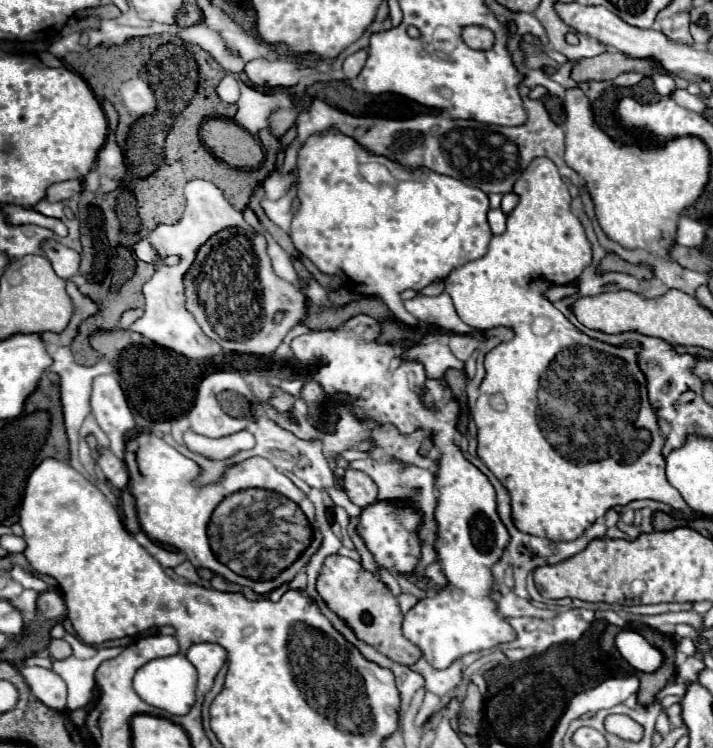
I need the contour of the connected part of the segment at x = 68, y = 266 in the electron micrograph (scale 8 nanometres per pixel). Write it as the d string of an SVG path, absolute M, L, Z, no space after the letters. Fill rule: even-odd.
M46 239L42 243L42 249L44 249L44 255L48 257L48 261L52 263L54 271L70 281L76 273L78 273L78 267L80 267L80 253L76 253L74 249L66 247L64 243L56 241L56 239Z

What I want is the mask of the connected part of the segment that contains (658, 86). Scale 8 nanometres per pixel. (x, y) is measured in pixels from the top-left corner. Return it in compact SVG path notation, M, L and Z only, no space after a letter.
M654 71L651 78L654 88L661 96L668 97L674 93L676 84L672 75L668 73L660 73L660 71Z

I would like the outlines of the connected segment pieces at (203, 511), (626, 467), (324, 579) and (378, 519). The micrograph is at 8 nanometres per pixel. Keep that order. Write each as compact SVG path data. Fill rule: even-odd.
M138 433L136 437L132 437L126 443L126 451L124 451L124 463L128 467L130 473L130 483L128 489L136 501L136 513L138 513L138 521L142 531L152 539L158 541L162 545L174 547L178 551L182 551L186 555L186 559L194 565L194 567L206 567L210 571L214 571L216 575L224 577L230 583L238 583L242 587L250 587L254 593L258 595L266 595L272 589L290 583L296 573L300 573L306 563L308 563L308 553L304 553L292 567L288 567L286 571L282 571L276 579L272 581L252 581L246 577L240 577L236 573L232 573L226 565L222 565L210 551L208 545L208 535L206 535L206 525L210 521L212 511L216 509L216 505L230 493L236 493L240 489L248 489L248 487L260 487L260 489L270 489L276 491L288 499L292 499L308 517L308 521L314 521L314 505L312 501L284 475L280 473L268 459L264 457L252 457L242 461L236 467L230 467L228 473L224 475L222 481L218 483L210 483L204 487L194 487L192 479L198 475L198 465L194 461L190 461L188 457L180 455L174 447L170 447L168 443L164 443L160 437L156 437L154 433Z
M540 157L532 159L520 179L514 183L512 191L518 195L520 201L516 209L508 213L506 231L490 241L484 257L458 267L444 279L446 293L452 297L454 307L464 323L478 329L502 325L514 329L516 333L512 341L500 343L486 355L486 377L480 385L480 395L472 411L474 423L478 427L476 453L480 461L508 489L512 523L518 531L524 531L528 535L540 535L552 539L554 543L560 543L578 539L608 509L616 505L628 505L636 499L654 499L670 505L676 511L684 511L688 505L664 475L666 463L660 455L664 435L648 403L646 379L636 363L638 349L612 347L586 337L576 327L572 327L572 323L544 297L544 291L550 285L564 285L576 281L592 261L592 247L586 239L584 227L570 211L570 193L566 183L562 181L556 165L548 157ZM620 423L635 423L636 427L648 427L648 451L644 451L644 455L640 455L636 463L620 463L612 459L616 457L616 449L622 447L620 435L624 435L624 427L620 427Z
M342 555L326 557L316 579L316 591L328 605L328 609L334 611L354 631L354 635L360 641L374 647L382 655L390 657L400 665L414 665L422 657L420 649L402 635L402 613L396 597L374 573L366 571L358 561L352 561ZM364 615L372 615L370 625L362 623Z
M378 501L374 505L368 505L362 515L360 515L360 527L358 533L366 541L368 549L376 557L376 561L386 567L394 569L396 573L412 573L416 563L420 561L420 539L416 535L416 525L418 525L418 515L412 513L410 509L398 511L396 505Z

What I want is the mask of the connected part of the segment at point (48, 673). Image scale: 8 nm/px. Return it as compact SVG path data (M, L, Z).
M22 667L20 669L24 681L28 683L30 691L50 709L64 711L66 709L66 687L64 679L56 675L52 669L44 667Z

